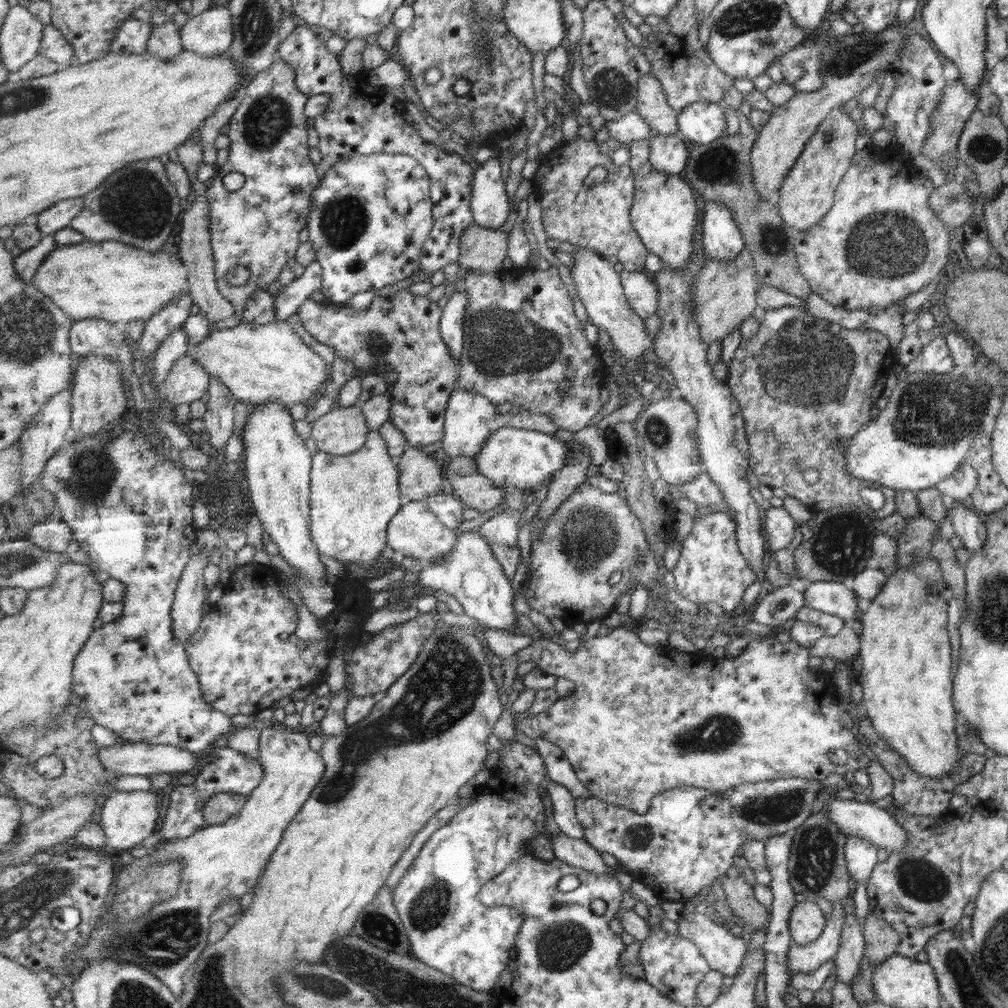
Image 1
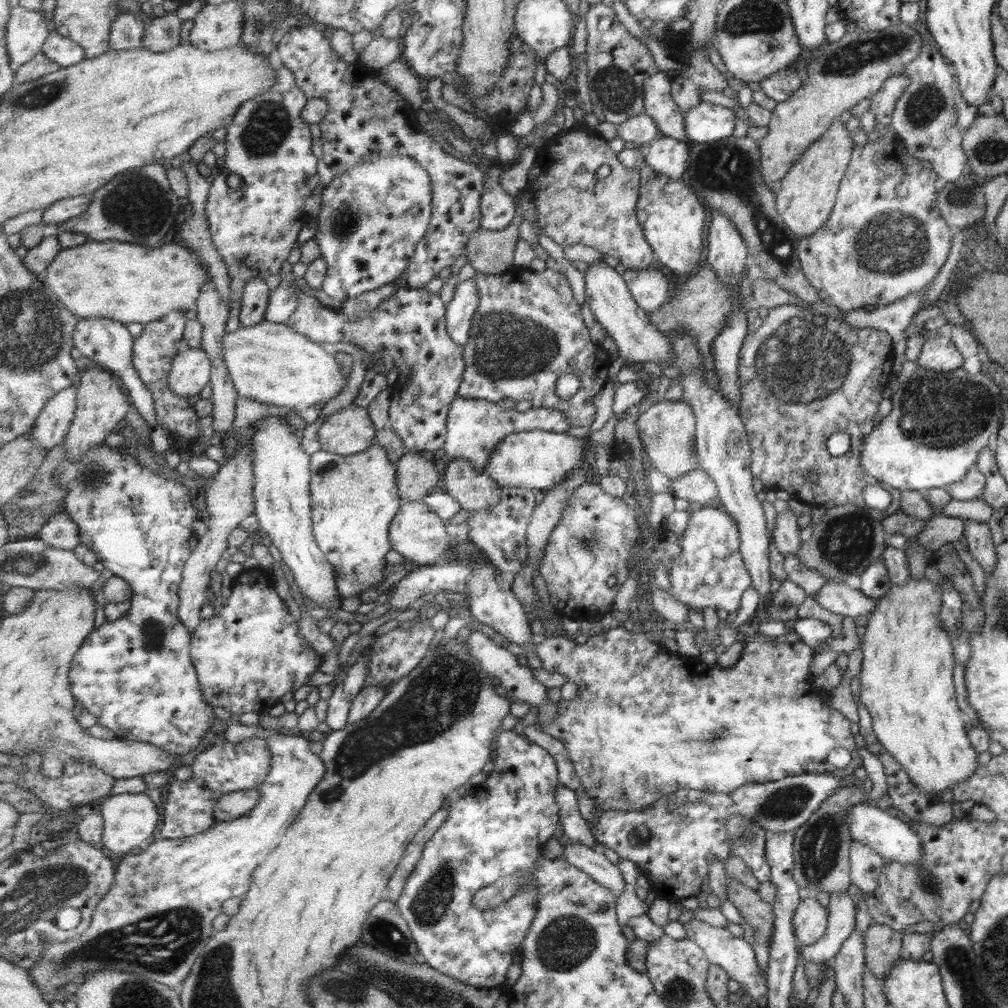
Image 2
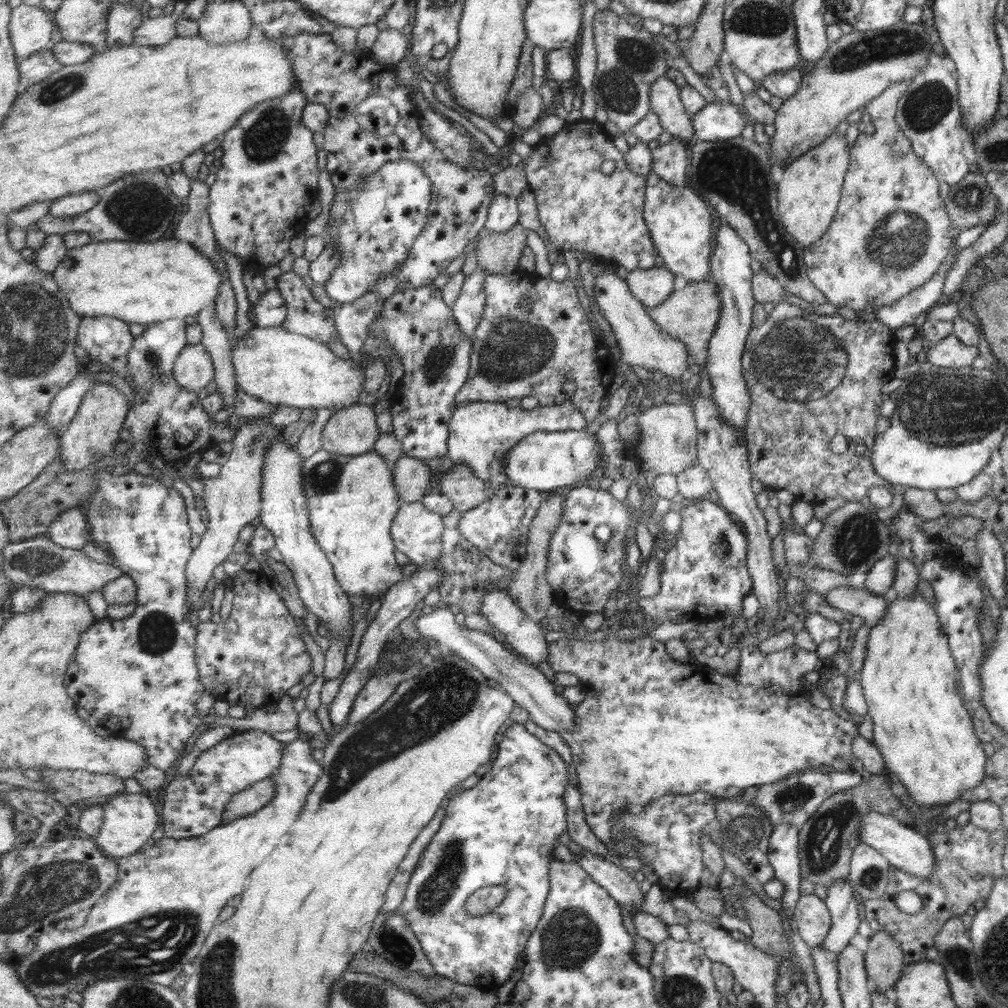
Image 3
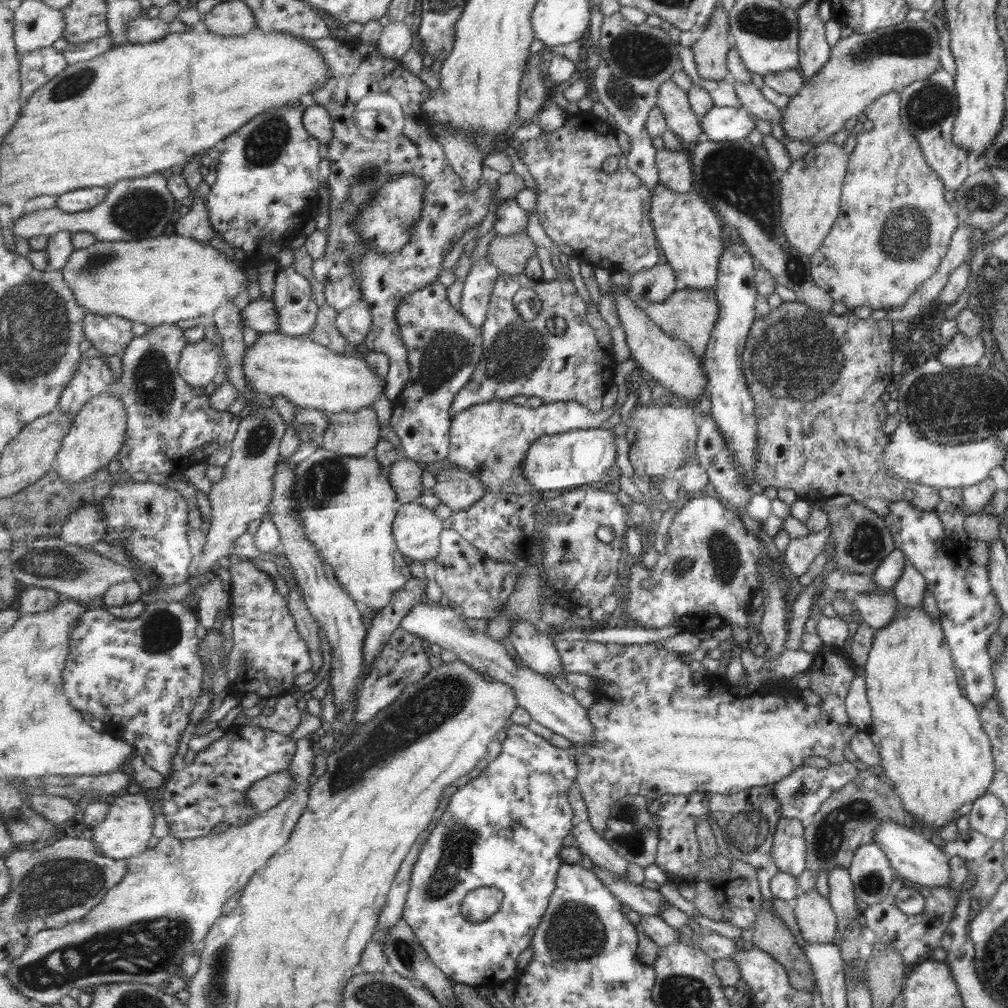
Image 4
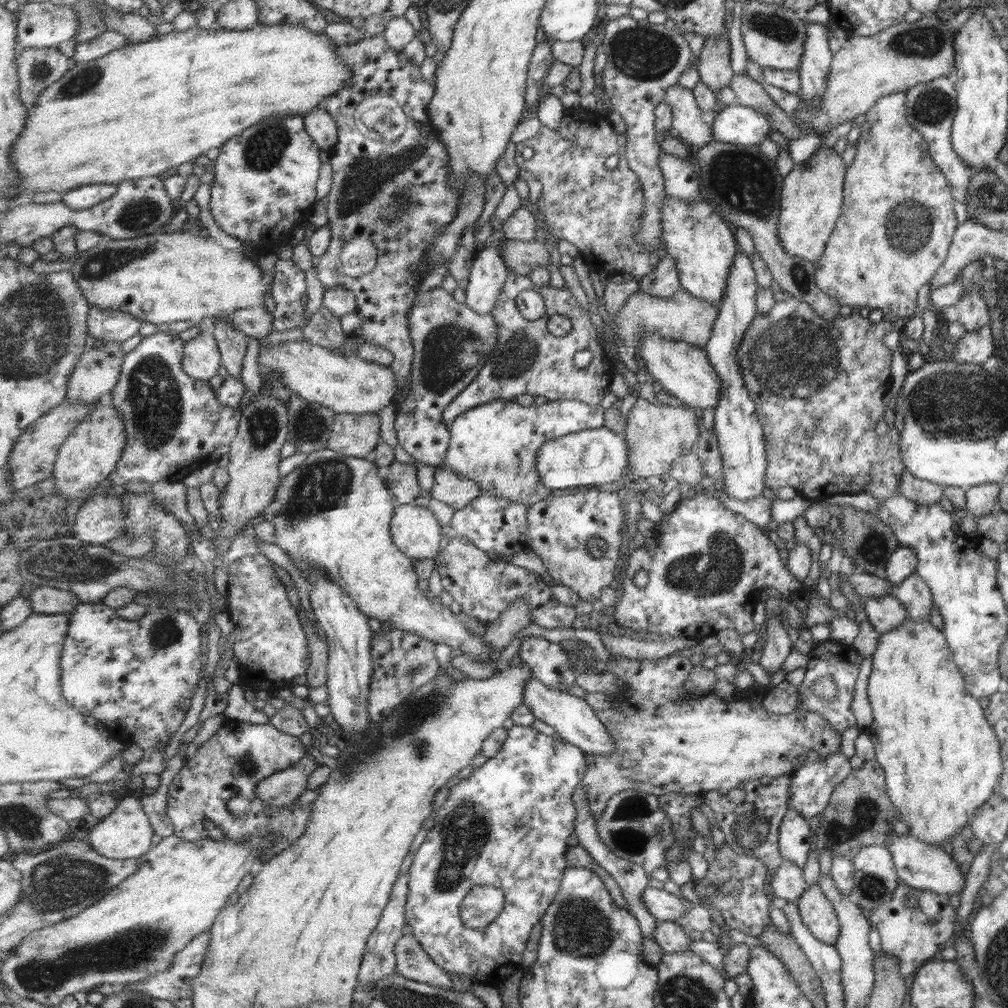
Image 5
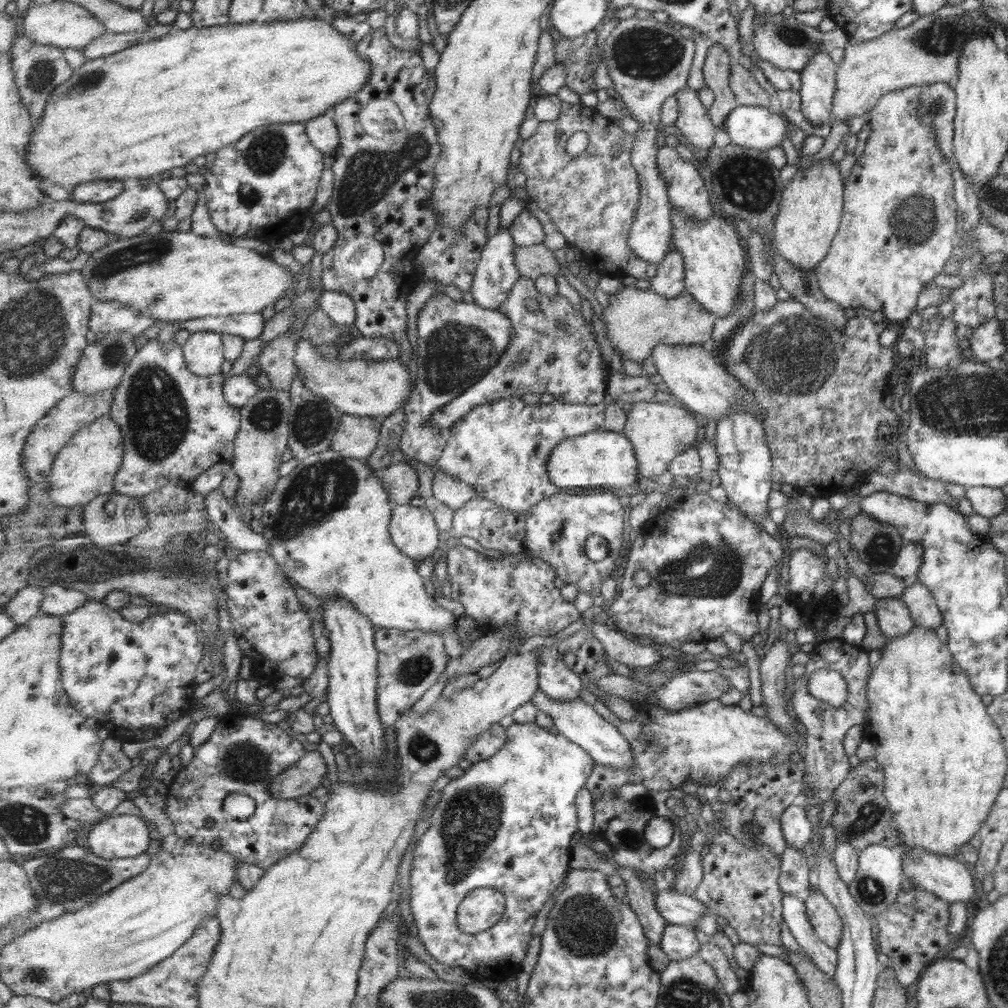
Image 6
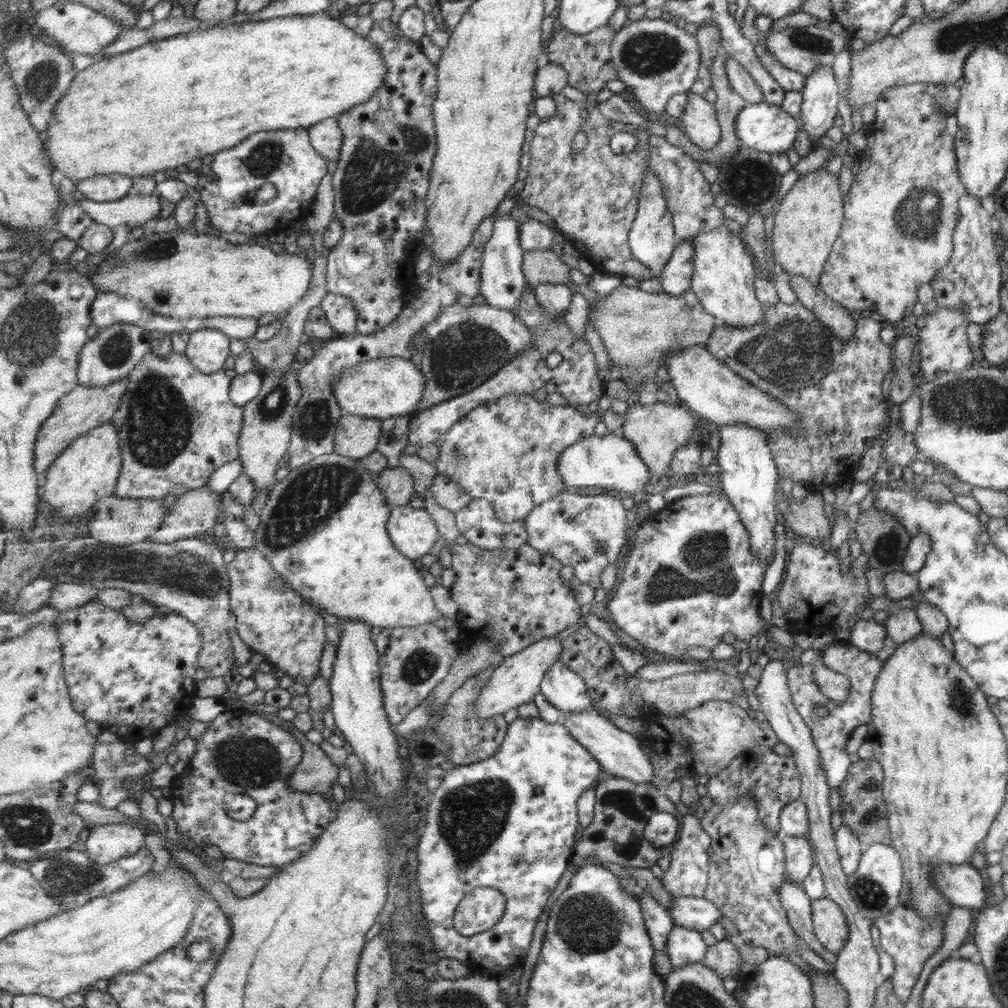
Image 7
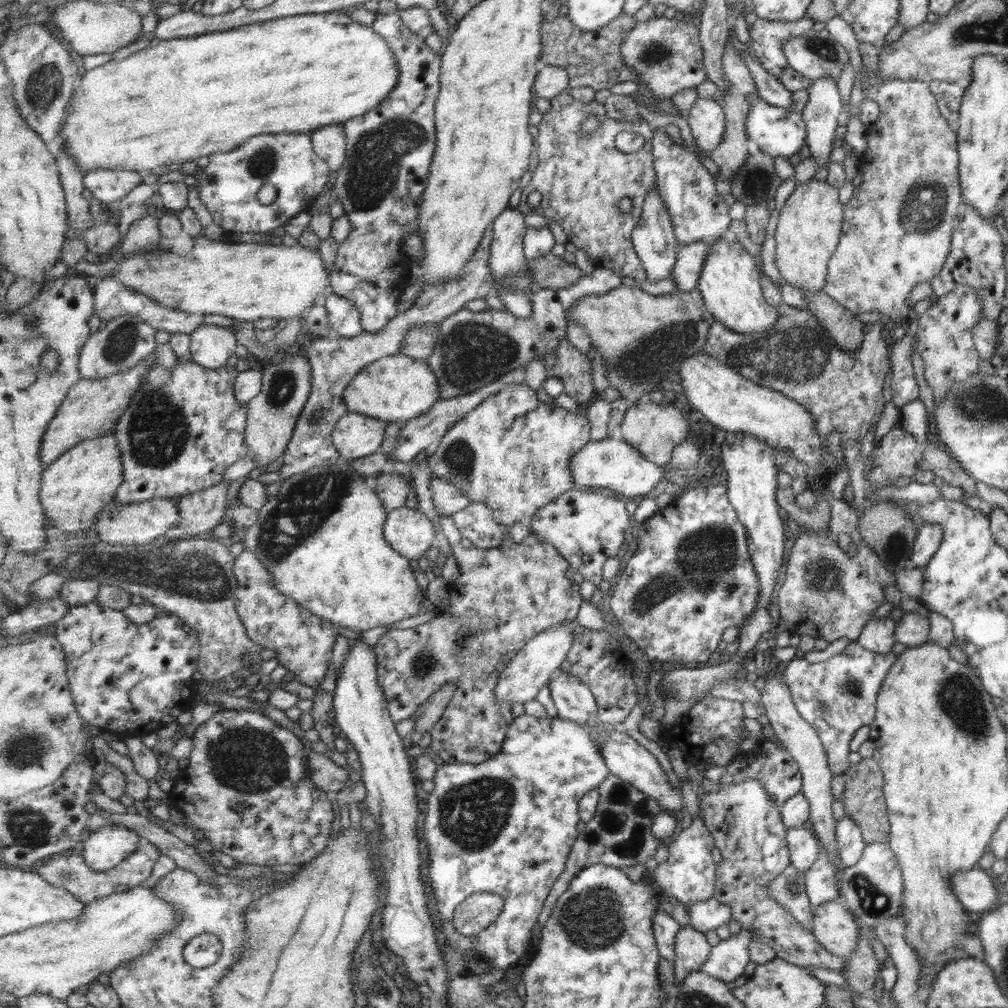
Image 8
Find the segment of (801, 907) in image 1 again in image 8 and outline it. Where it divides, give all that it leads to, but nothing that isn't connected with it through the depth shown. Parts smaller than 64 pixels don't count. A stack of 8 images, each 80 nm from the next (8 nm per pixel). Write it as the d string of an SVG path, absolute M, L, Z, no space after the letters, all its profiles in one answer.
M839 900L823 902L811 912L812 935L835 956L851 955L858 941L858 923Z

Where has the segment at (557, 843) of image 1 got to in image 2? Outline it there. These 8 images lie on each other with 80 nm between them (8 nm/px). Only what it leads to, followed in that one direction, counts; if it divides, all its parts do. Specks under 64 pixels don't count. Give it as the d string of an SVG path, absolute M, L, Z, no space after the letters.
M569 842L564 846L563 857L573 866L590 874L597 882L609 887L617 896L621 896L625 890L625 878L619 870L619 866L613 864L602 851L589 846L583 846L579 842Z

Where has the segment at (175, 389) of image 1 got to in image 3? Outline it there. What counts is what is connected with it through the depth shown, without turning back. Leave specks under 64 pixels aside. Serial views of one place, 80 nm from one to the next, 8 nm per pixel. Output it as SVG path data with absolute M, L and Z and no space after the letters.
M187 345L177 358L175 380L187 390L199 392L215 379L215 364L206 346Z

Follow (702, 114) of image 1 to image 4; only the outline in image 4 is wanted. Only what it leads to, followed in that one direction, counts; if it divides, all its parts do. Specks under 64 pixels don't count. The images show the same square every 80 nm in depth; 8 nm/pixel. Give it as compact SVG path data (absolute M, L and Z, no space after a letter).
M714 106L701 120L704 136L711 141L740 141L754 128L754 115L742 107Z

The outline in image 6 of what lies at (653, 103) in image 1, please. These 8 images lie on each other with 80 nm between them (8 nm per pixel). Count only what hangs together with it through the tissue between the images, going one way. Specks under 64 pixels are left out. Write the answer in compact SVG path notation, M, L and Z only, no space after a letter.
M689 87L675 94L675 97L679 101L679 118L673 130L703 152L711 150L717 129L711 120L709 108L703 105L698 92Z

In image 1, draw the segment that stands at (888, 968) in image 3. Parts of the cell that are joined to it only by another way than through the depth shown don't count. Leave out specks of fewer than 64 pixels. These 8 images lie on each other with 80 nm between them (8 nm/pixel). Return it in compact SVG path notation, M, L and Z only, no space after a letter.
M869 913L863 922L862 935L864 938L864 955L872 966L883 962L884 958L895 953L899 944L899 935L883 920Z

